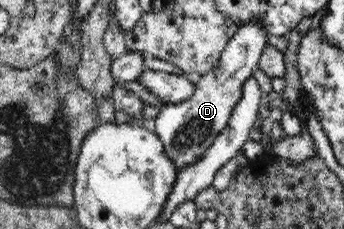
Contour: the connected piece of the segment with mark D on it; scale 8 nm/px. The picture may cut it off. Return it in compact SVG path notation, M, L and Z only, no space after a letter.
M250 22L240 26L238 32L226 43L220 62L206 75L194 78L194 93L190 99L177 104L164 103L159 107L156 119L156 135L160 137L167 155L179 170L198 161L206 149L228 126L232 110L240 99L243 83L258 68L266 45L273 43L261 23Z

